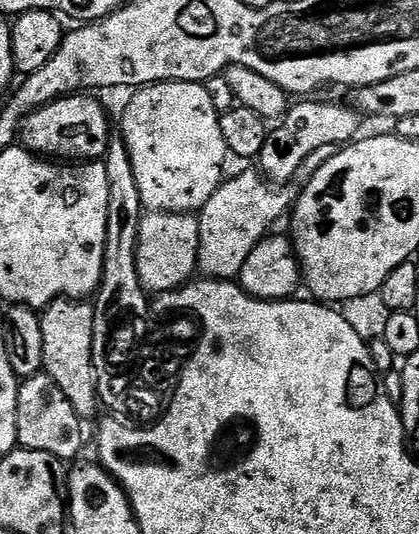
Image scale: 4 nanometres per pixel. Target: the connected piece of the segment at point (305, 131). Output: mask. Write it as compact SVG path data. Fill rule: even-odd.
M312 101L293 102L284 118L269 130L266 145L262 145L258 167L264 178L273 185L288 185L292 178L295 180L306 157L310 157L314 149L322 149L322 145L347 145L361 134L361 116L351 106L308 102Z

